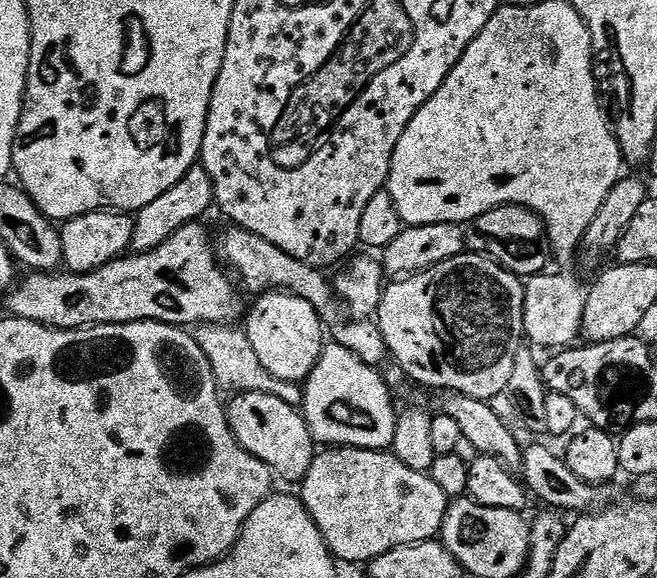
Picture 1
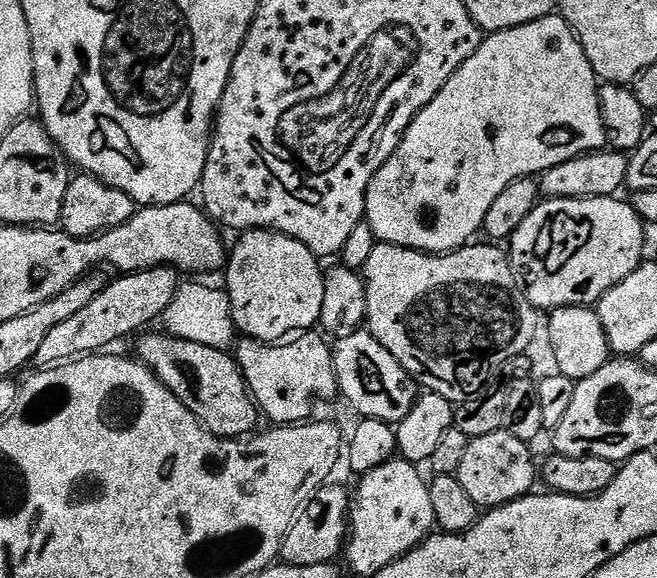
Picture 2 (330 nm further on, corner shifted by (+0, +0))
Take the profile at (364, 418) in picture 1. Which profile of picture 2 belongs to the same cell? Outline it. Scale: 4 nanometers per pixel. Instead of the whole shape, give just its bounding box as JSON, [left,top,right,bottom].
[235,330,337,424]

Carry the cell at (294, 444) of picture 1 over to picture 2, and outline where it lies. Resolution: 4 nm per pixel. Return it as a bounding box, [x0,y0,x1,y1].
[135,331,254,434]

